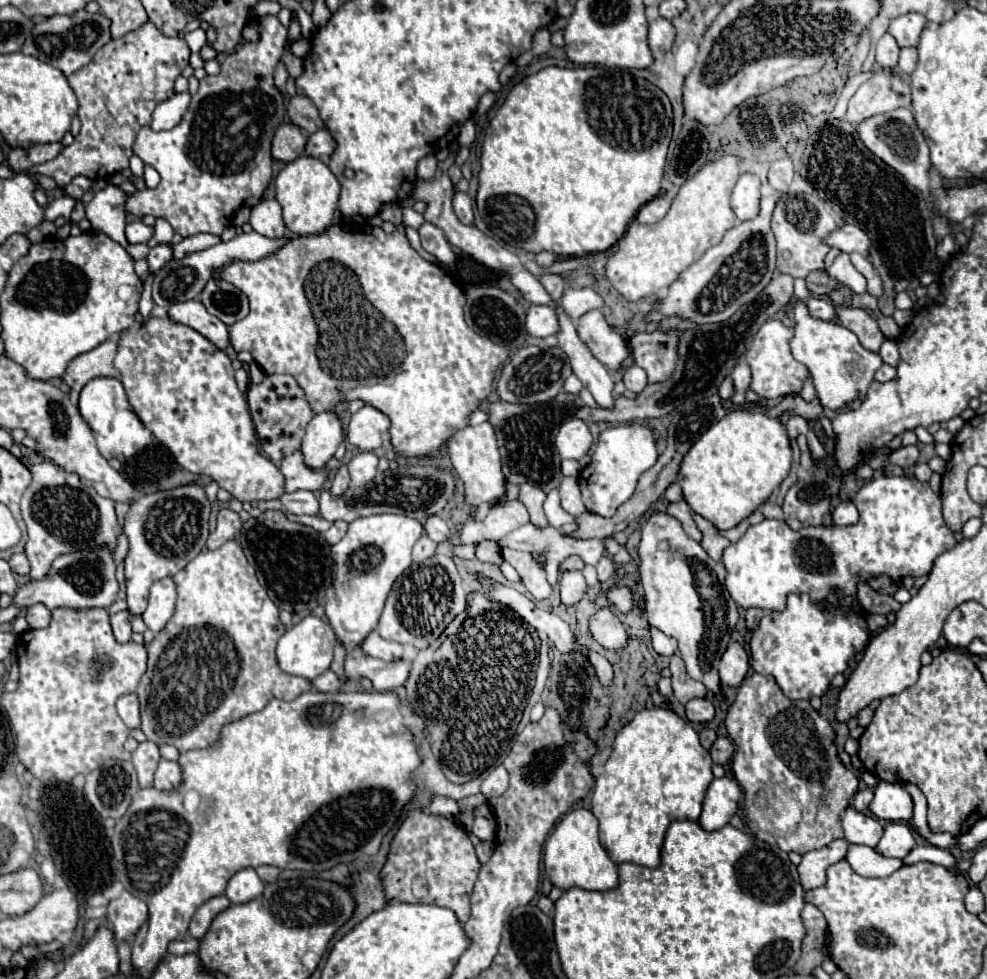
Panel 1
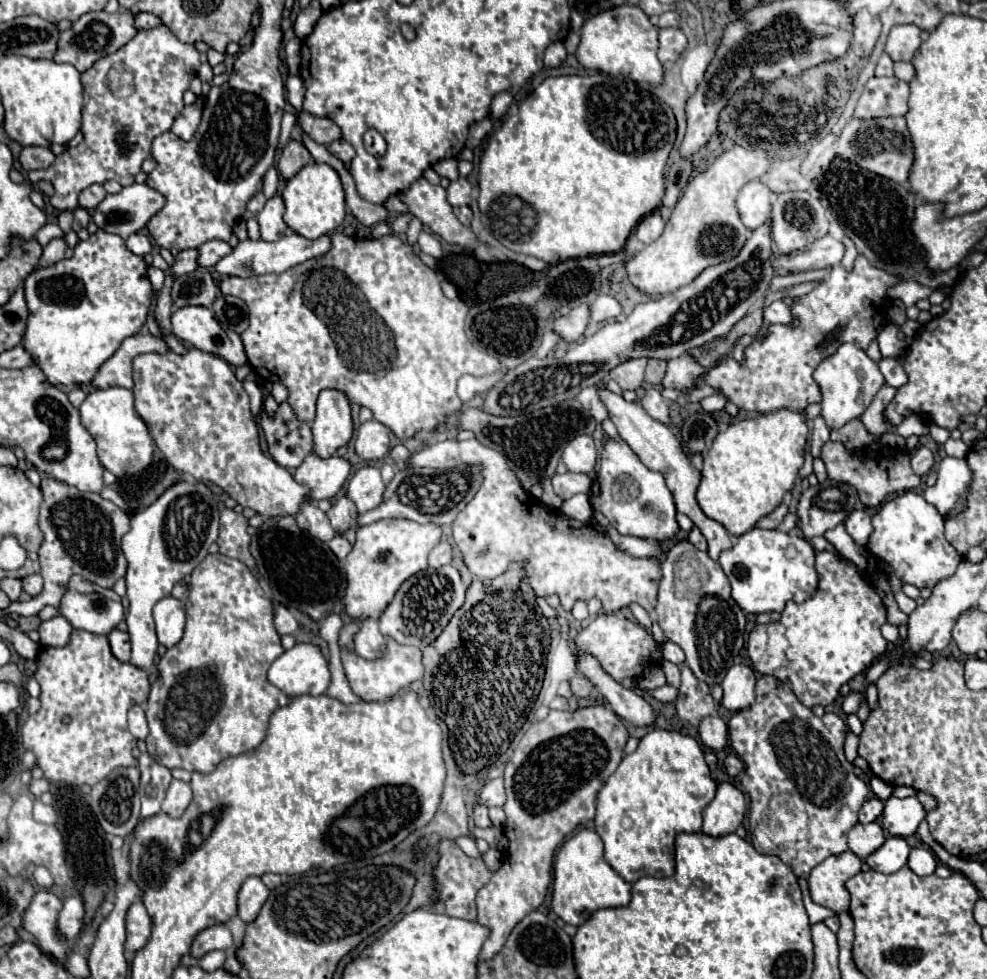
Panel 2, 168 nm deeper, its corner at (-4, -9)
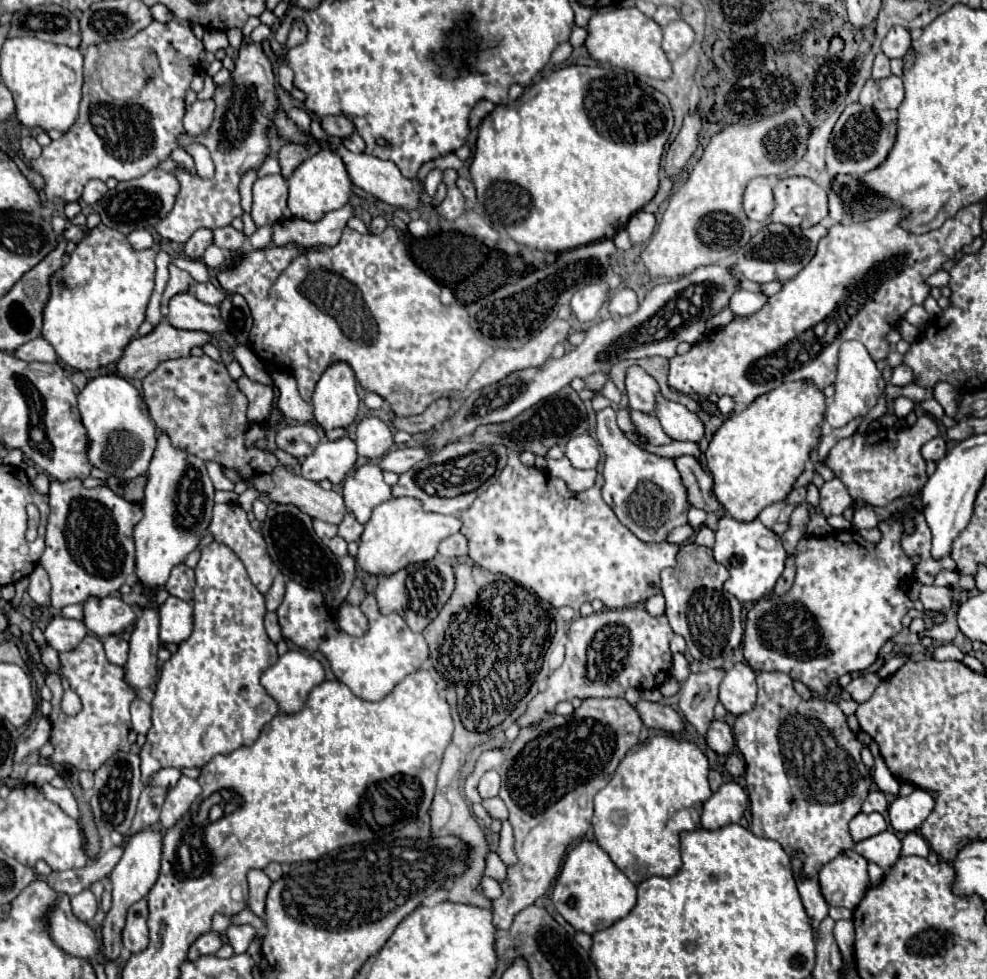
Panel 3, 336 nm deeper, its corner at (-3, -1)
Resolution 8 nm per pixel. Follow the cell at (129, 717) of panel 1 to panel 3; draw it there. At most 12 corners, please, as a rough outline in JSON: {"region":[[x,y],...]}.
{"region":[[145,700],[131,702],[131,722],[137,734],[151,728],[151,706]]}

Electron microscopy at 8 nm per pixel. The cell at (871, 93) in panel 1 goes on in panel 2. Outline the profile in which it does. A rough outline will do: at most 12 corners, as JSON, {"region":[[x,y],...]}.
{"region":[[870,78],[856,118],[904,116],[910,88],[898,78]]}

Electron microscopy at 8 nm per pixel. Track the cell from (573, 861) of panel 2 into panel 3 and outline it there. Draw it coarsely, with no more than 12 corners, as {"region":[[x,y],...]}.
{"region":[[597,842],[569,850],[551,898],[593,934],[631,912],[637,886]]}

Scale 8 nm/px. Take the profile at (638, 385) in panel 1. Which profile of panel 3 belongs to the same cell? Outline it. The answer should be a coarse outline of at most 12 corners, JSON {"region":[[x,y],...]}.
{"region":[[655,400],[655,416],[673,440],[699,442],[703,424],[695,412]]}

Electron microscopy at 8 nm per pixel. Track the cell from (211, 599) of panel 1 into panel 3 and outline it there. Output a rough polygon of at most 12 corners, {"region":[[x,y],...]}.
{"region":[[201,550],[193,632],[163,664],[143,784],[253,744],[279,704],[263,594]]}

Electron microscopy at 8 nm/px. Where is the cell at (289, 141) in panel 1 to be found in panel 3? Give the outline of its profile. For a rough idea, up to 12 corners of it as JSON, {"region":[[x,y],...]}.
{"region":[[287,142],[279,150],[285,178],[309,158],[307,146]]}

